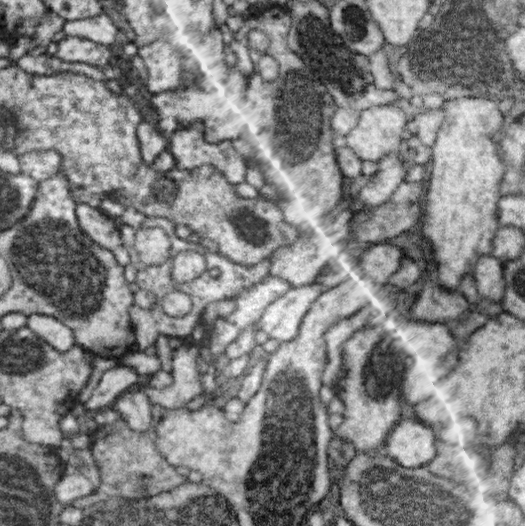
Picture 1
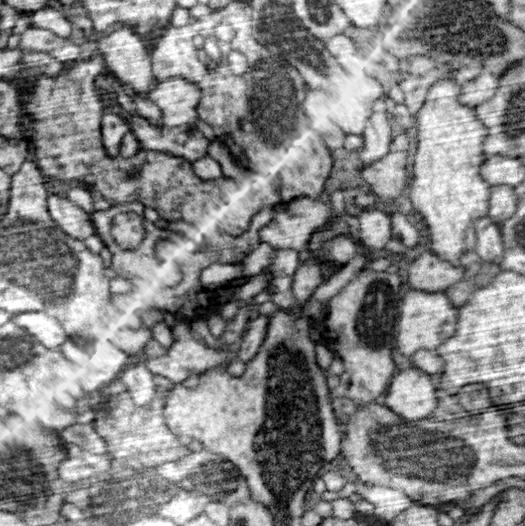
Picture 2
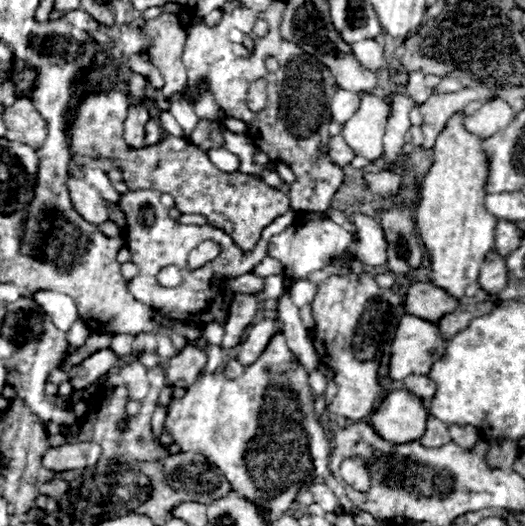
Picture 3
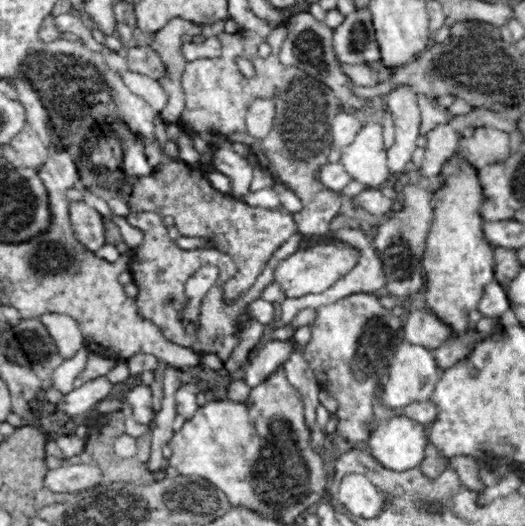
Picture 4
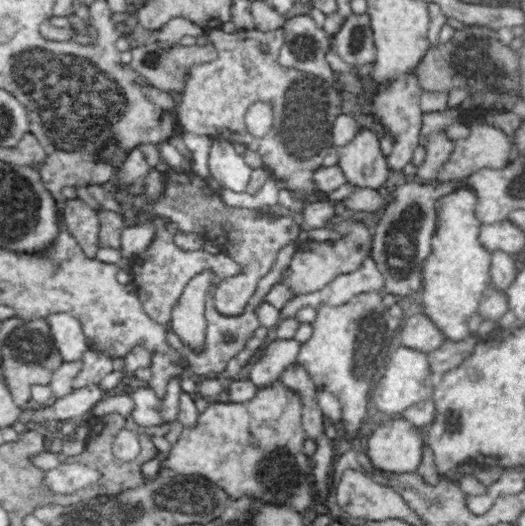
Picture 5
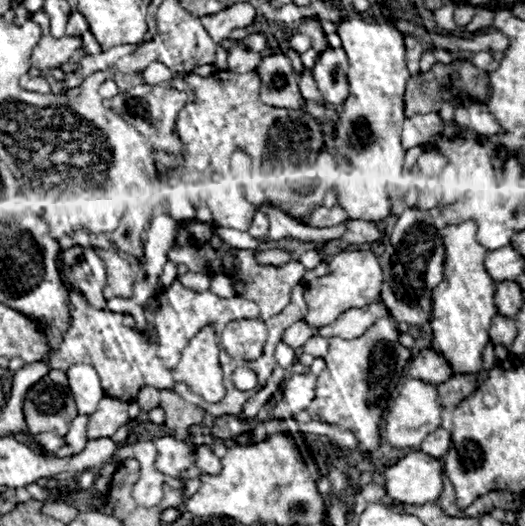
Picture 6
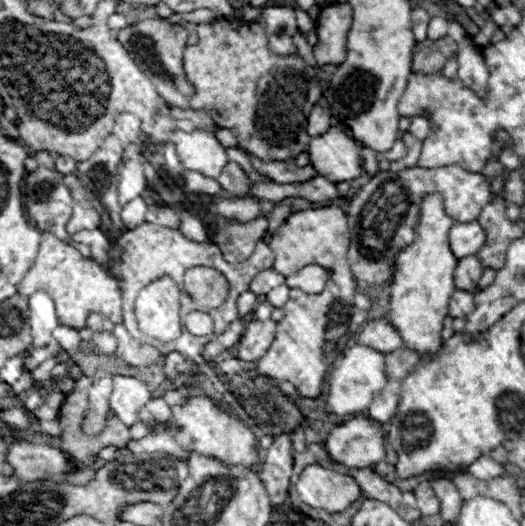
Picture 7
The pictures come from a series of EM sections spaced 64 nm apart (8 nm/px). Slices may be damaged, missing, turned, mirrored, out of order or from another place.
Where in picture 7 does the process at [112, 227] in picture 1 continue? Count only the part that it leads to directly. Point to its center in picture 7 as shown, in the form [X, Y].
[47, 201]

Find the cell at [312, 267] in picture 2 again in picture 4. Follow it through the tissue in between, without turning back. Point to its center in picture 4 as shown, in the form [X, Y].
[307, 317]

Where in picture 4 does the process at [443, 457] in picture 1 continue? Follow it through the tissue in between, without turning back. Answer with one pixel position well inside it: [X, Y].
[432, 466]

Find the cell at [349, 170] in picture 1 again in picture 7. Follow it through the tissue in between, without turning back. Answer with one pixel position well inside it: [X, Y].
[278, 172]

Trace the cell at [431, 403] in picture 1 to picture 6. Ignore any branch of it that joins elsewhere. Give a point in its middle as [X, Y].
[439, 443]

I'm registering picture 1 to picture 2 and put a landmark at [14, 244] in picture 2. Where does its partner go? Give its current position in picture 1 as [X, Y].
[39, 250]

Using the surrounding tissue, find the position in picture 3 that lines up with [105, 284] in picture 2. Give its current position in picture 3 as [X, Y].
[119, 267]

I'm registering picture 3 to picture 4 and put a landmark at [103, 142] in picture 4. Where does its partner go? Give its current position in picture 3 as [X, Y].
[100, 120]

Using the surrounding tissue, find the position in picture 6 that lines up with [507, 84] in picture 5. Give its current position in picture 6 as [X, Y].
[487, 108]

